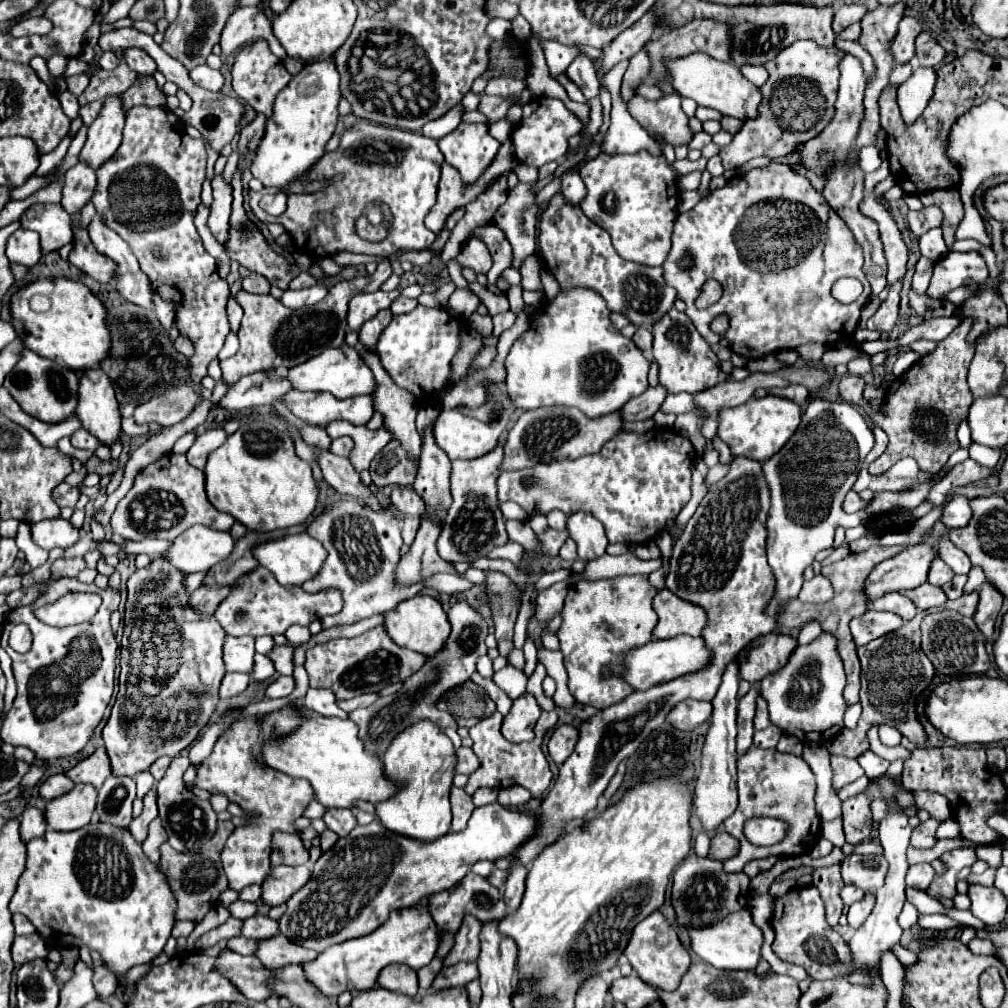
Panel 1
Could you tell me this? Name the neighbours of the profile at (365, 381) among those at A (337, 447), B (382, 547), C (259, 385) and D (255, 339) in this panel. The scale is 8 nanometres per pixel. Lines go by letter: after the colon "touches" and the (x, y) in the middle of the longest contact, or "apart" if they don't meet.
A: apart
B: apart
C: touches (288, 380)
D: touches (314, 355)

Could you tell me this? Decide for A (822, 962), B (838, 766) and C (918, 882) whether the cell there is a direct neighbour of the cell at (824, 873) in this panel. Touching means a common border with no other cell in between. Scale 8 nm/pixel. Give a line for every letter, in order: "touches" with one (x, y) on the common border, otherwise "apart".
A: touches (823, 905)
B: apart
C: apart

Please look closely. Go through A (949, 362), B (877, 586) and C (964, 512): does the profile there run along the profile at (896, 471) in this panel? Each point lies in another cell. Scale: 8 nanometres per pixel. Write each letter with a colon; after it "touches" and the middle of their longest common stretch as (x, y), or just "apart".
A: touches (899, 460)
B: apart
C: apart

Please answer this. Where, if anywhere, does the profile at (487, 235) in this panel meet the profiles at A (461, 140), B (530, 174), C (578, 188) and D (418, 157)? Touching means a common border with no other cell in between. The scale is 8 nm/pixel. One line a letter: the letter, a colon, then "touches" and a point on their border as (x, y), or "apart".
A: apart
B: apart
C: apart
D: apart

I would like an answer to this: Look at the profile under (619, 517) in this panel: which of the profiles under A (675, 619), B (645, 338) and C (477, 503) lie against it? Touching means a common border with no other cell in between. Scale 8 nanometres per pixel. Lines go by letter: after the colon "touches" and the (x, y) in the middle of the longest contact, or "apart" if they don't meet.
A: apart
B: apart
C: touches (497, 487)

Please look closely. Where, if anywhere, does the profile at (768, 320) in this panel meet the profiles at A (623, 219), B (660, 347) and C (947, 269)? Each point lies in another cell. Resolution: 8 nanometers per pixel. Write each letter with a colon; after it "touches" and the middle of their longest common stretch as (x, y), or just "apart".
A: touches (671, 239)
B: touches (696, 328)
C: apart

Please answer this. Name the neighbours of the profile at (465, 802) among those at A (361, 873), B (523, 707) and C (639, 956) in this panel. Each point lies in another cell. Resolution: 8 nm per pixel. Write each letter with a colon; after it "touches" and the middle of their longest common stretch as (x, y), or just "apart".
A: touches (467, 823)
B: apart
C: apart

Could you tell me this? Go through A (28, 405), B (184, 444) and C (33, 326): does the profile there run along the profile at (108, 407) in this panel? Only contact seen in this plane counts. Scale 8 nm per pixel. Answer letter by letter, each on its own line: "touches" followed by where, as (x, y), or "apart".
A: touches (77, 393)
B: apart
C: touches (89, 368)

